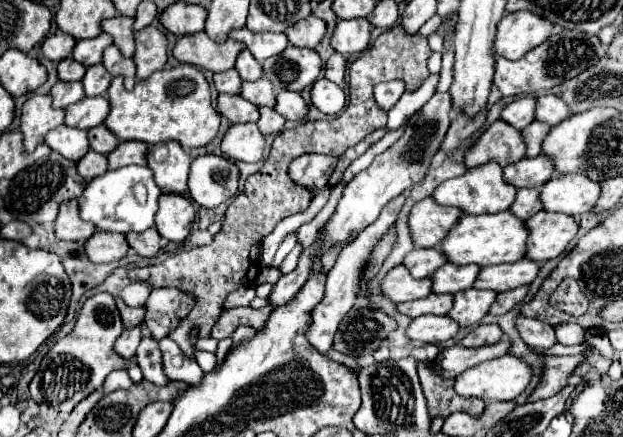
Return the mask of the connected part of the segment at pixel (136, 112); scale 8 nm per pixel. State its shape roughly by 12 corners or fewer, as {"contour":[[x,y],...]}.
{"contour":[[192,65],[108,87],[122,141],[208,145],[220,115]]}

